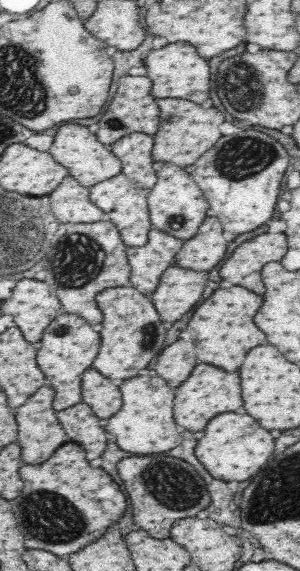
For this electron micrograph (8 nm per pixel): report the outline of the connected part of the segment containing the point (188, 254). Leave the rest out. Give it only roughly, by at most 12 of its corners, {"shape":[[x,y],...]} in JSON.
{"shape":[[205,217],[199,233],[176,253],[175,265],[209,271],[227,244],[217,217]]}

